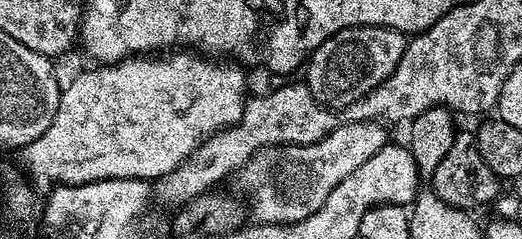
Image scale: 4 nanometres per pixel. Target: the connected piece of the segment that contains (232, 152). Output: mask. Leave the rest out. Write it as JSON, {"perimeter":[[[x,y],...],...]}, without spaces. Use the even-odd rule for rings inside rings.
{"perimeter":[[[307,83],[284,84],[265,96],[249,95],[244,101],[242,118],[236,124],[214,132],[208,139],[186,157],[172,172],[160,177],[154,192],[171,206],[190,202],[203,192],[213,191],[219,180],[224,180],[228,172],[235,173],[261,148],[272,148],[275,144],[313,144],[337,127],[337,113],[325,108],[310,94]]]}

